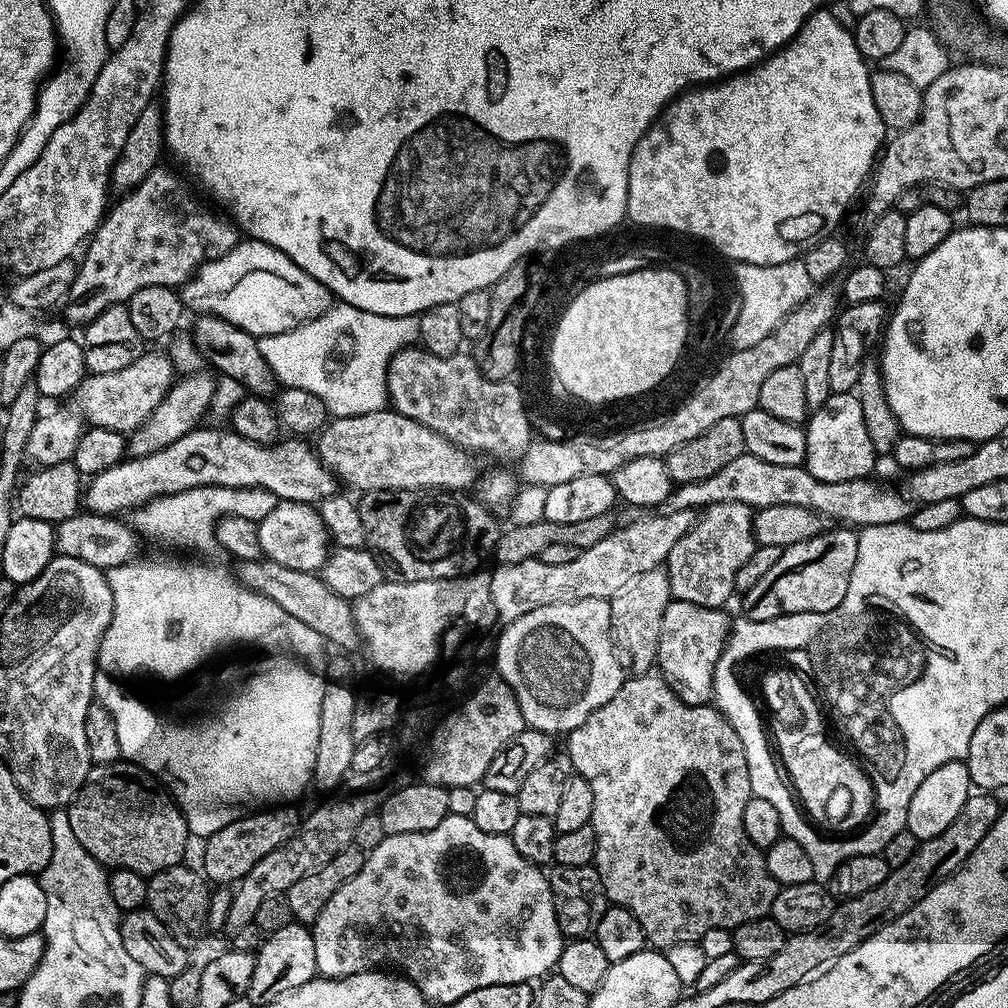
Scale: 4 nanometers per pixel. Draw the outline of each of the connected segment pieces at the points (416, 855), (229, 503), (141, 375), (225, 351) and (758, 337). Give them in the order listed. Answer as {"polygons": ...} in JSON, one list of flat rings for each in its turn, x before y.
{"polygons":[[[451,814,442,822,438,822,434,830,426,830,422,834,385,836,375,850,365,855,362,870,358,870,358,874,354,874,354,878,350,878,350,882,346,882,342,890,338,890,338,894,334,894,330,902,326,902,326,906,322,906,322,914,318,914,315,924,311,925,311,930,314,938,316,970,320,976,329,976,330,979,337,980,343,976,369,970,395,970,403,974,411,984,418,986,423,996,437,1005,444,1004,444,1006,458,1002,458,998,470,994,470,990,482,990,482,986,539,981,559,965,560,955,566,943,566,937,558,926,554,898,545,869,532,864,529,860,524,860,508,836,486,834,486,830,478,830,471,816]],[[195,488,178,494,160,496,130,513,132,529,141,537,149,536,168,548,193,548,208,552,217,547,216,524,223,516,265,516,277,498,261,488]],[[145,351,130,366,113,372,94,372,84,377,74,393,75,411,85,425,131,434,142,426,168,395,174,383,171,355]],[[202,314,196,320,192,330,196,348,199,349,201,357,218,370,217,373,238,381,249,395,269,399,276,394,278,383,276,384,275,374,277,373,264,360,263,349,257,337,214,315]],[[803,259,777,264,745,264,736,275,740,287,741,306,737,320,732,325,732,335,736,348,749,348,762,342,770,330,774,330,806,298,812,295,814,285,806,270]]]}

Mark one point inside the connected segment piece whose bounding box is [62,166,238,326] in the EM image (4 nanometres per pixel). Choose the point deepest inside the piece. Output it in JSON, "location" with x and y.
{"location":[159,234]}

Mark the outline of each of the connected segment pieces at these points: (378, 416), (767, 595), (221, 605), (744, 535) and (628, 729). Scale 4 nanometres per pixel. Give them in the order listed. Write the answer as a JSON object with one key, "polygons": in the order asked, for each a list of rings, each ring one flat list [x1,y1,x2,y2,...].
{"polygons":[[[395,410,335,417,321,428,314,447,337,481,357,488,360,494,394,490,468,490,478,480,477,457,473,453]],[[832,526,827,532,818,534,818,538,810,538,806,542,798,542,798,546,790,546,781,551,778,562,770,566,769,572,750,590,743,593,743,615,750,619,778,618,779,615,798,614,800,611,829,612,834,610,846,598,846,586,850,586,850,578,854,572,854,562,858,558,858,535,851,527]],[[137,558,126,562,122,566,114,566,107,569,106,575,108,585,114,594,114,614,110,618,110,626,106,626,106,634,100,643,100,649,96,651,96,690,95,699,102,706,106,706,106,710,110,710,110,714,116,723,118,730,118,746,120,747,121,757,129,764,138,765,143,772,149,772,155,776,161,784,164,785,169,796,180,806,180,811,184,814,184,820,188,824,188,831,193,837,207,838,214,835,218,830,222,830,222,826,226,826,230,822,240,819,249,810,255,809,257,806,276,806,281,802,292,802,295,796,300,796,312,783,312,771,314,770,314,754,318,750,318,718,316,715,322,711,322,694,324,693,326,655,324,656,324,648,326,649,325,640,320,637,318,630,310,630,310,626,305,626,303,622,298,622,298,618,290,618,290,614,286,614,286,610,282,610,282,606,278,606,278,602,270,602,270,598,266,598,262,594,258,594,254,590,250,590,246,586,242,586,236,581,235,575,231,571,228,572,224,568,219,568,216,564,179,564,176,560,144,560,145,558]],[[742,502,709,504,697,515,691,530,674,542,666,567,674,600,694,602,703,608,724,608,736,592,738,570,758,546,752,537,753,509]],[[659,671,641,672,625,679,624,684,606,702,606,706,598,706,582,726,567,733,568,748,566,755,572,763,573,773,586,782,590,782,590,790,594,794,594,814,592,829,598,838,598,850,594,866,602,878,604,892,615,907,630,910,634,918,638,918,644,931,644,939,653,949,666,950,679,944,694,944,700,941,706,930,715,928,734,929,742,922,750,922,754,918,762,918,772,911,772,903,778,891,775,878,764,861,765,853,746,838,746,830,742,826,742,810,746,810,746,802,752,799,750,790,750,770,746,766,746,754,742,750,742,742,738,734,734,734,734,726,711,703,687,704,674,694,674,690,666,683]]]}

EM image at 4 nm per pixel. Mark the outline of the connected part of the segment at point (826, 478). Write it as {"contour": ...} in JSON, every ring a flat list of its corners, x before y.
{"contour":[[855,391,834,392,822,402,820,408,815,409,809,415,804,428,805,434,805,458,803,463,808,472,814,474,822,482,850,482,862,480,873,475,872,472,878,463,878,457,874,446,870,446,870,437,866,430,866,421,862,418,862,406,858,402]]}

